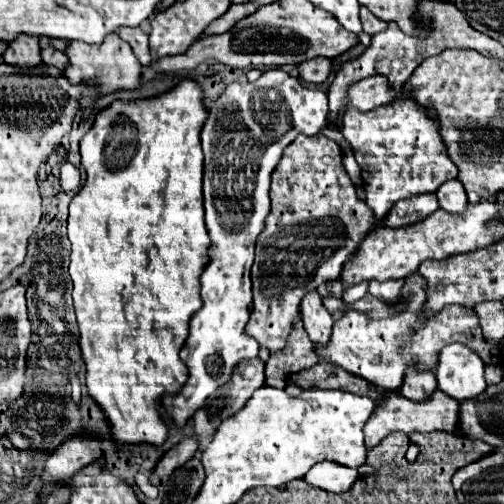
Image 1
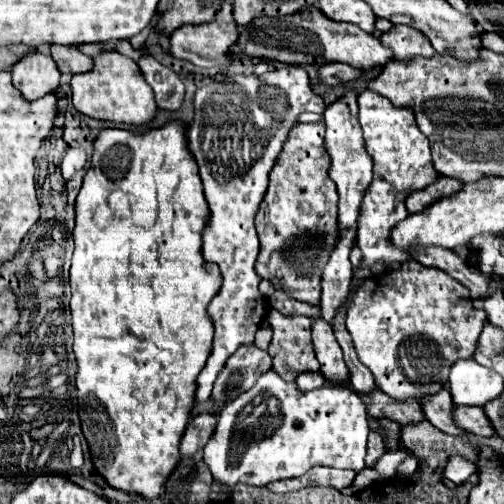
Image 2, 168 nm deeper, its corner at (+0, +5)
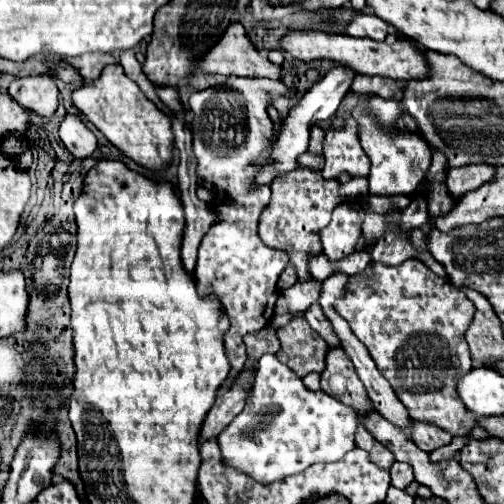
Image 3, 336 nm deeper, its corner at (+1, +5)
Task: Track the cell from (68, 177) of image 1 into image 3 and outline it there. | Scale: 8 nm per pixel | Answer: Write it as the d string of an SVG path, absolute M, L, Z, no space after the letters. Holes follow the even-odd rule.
M69 114L59 126L59 138L75 160L89 158L97 148L97 138L93 136L93 132L79 118Z

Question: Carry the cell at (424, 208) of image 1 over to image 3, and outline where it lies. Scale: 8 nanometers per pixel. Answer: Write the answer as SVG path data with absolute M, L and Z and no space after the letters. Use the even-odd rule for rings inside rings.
M471 164L471 166L461 166L461 168L451 168L451 172L447 172L447 180L445 186L451 194L451 198L459 198L475 188L479 188L479 184L485 184L487 180L491 180L491 176L495 174L495 168L487 166L487 164Z

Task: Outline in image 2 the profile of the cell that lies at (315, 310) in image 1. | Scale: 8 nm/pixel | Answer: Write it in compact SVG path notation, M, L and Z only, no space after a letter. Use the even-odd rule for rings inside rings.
M316 318L312 324L312 342L324 380L328 380L334 386L350 382L350 370L344 364L342 348L336 344L336 336L330 324L324 324L322 318Z

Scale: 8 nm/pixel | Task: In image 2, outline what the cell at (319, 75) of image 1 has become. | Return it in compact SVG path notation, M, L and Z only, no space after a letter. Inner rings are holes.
M324 64L320 66L320 80L326 86L336 86L336 84L350 84L358 78L362 78L362 70L356 70L348 64Z

